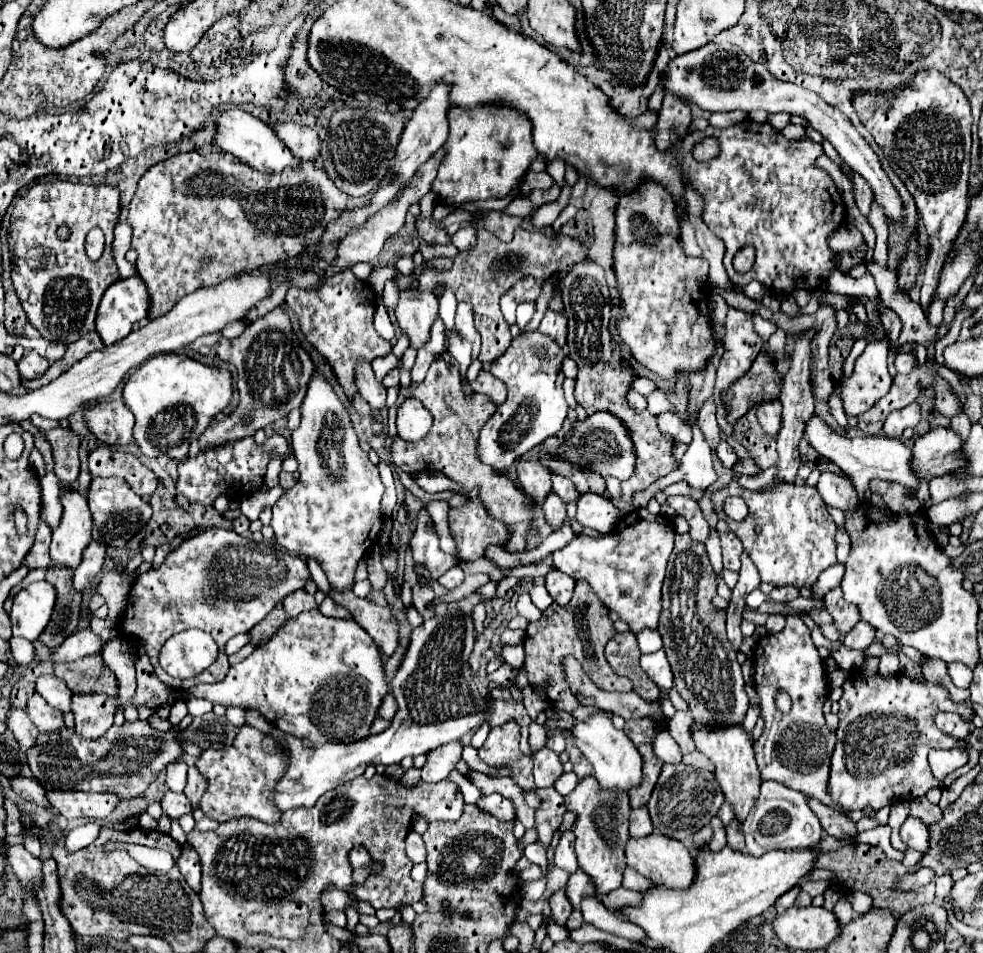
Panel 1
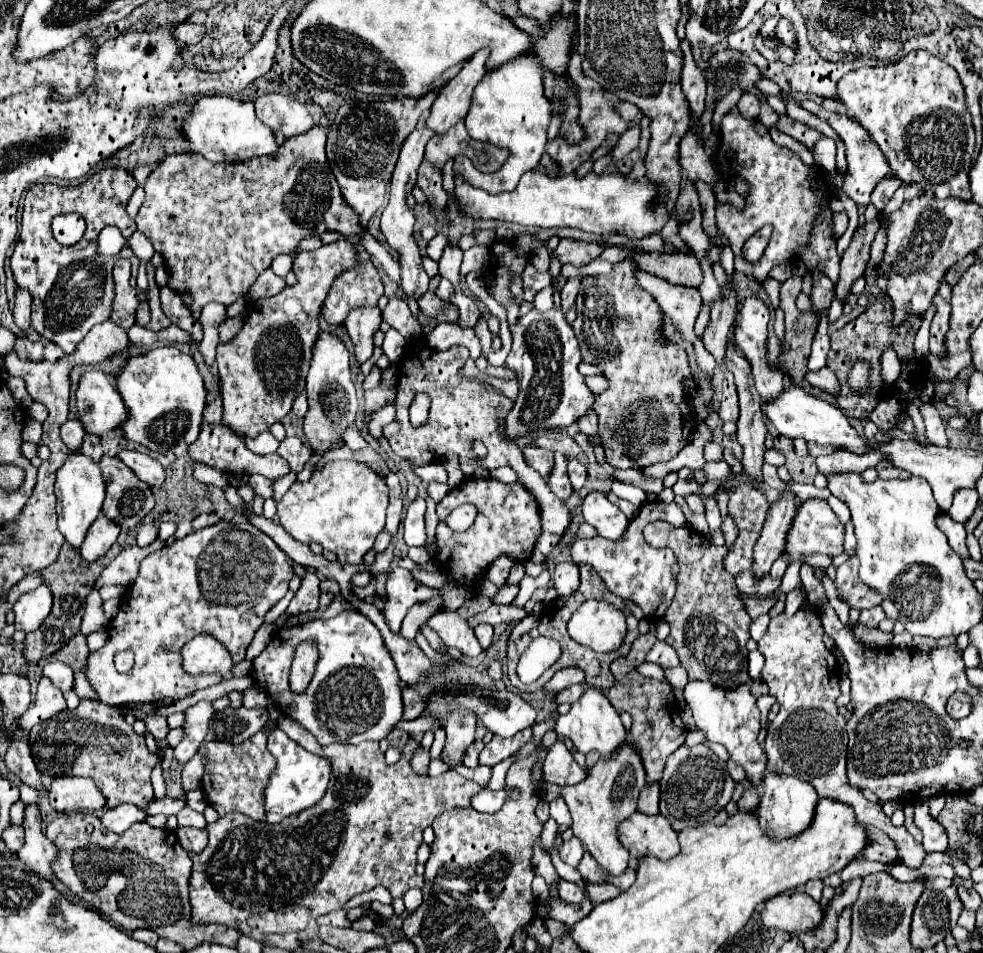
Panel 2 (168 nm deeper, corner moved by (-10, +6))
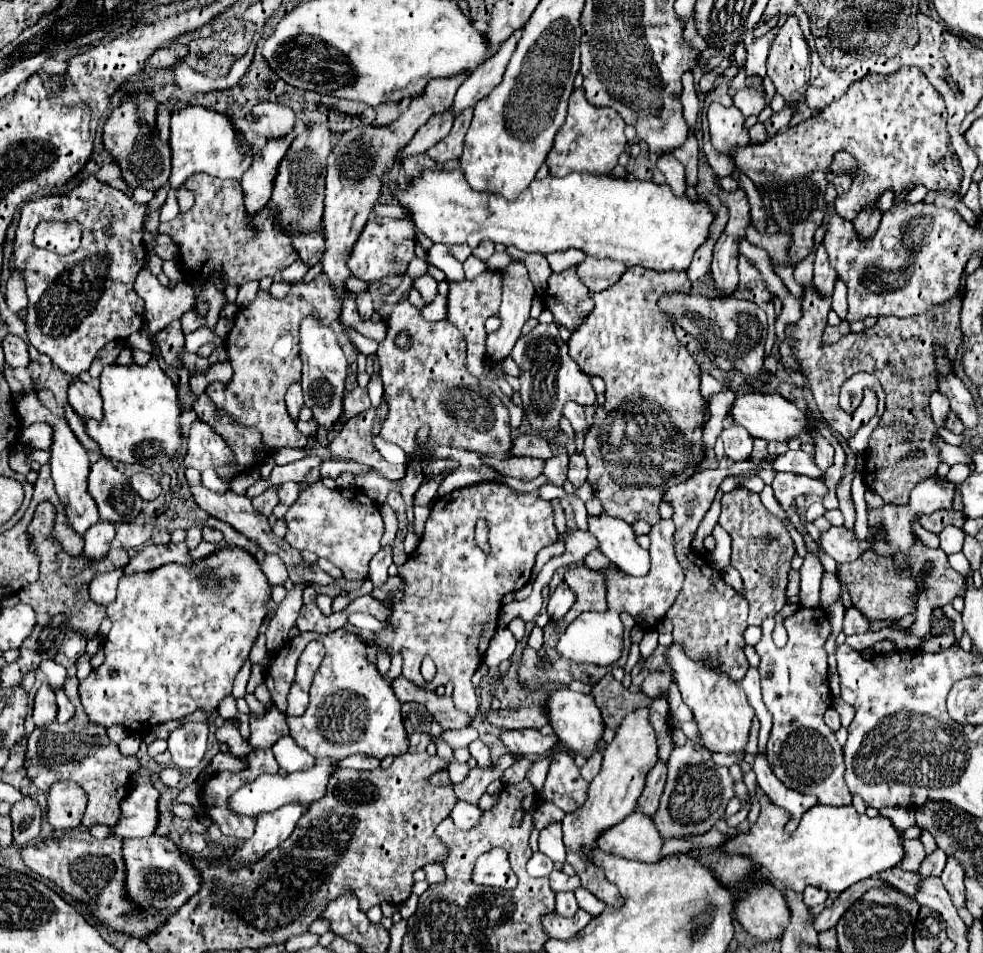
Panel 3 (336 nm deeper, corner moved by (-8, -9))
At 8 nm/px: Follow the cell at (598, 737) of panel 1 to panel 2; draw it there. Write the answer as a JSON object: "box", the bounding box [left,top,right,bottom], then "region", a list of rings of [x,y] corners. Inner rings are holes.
{"box":[556,688,628,756],"region":[[[594,688],[584,690],[580,700],[570,706],[570,712],[558,718],[556,734],[570,738],[578,748],[578,752],[582,754],[588,754],[590,750],[598,750],[602,756],[610,756],[618,746],[622,746],[628,740],[628,732],[624,730],[618,712],[610,704],[610,700],[600,690]]]}

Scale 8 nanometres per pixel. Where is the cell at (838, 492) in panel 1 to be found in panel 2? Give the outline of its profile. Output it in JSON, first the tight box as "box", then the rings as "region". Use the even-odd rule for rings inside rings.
{"box":[816,450,884,474],"region":[[[834,450],[828,456],[818,456],[816,466],[818,472],[828,474],[828,472],[858,472],[862,474],[868,468],[876,468],[884,456],[880,452],[866,452],[864,456],[856,456],[854,452],[844,452],[844,450]]]}

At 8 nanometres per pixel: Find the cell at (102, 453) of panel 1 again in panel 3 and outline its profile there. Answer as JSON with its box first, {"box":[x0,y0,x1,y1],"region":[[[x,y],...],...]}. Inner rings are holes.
{"box":[130,473,160,501],"region":[[[136,473],[130,477],[132,489],[146,501],[154,501],[160,495],[160,483],[150,473]]]}

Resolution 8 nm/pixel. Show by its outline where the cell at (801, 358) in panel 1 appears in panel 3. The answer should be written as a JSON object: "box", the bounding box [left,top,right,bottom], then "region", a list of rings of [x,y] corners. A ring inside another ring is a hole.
{"box":[814,245,836,297],"region":[[[820,245],[816,249],[816,259],[814,259],[814,289],[822,295],[822,297],[828,297],[832,295],[834,291],[834,283],[836,283],[836,271],[830,267],[828,259],[826,259],[826,251],[824,247]]]}

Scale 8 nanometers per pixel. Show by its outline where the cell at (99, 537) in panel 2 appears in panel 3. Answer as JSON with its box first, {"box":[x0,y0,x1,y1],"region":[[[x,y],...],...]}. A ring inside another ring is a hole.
{"box":[82,521,116,561],"region":[[[98,521],[84,535],[82,557],[86,557],[88,561],[102,561],[106,557],[106,553],[110,551],[110,547],[112,547],[114,533],[116,533],[116,525],[114,523]]]}

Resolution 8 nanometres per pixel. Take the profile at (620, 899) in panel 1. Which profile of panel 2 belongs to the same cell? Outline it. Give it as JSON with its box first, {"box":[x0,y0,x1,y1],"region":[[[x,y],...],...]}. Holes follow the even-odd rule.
{"box":[586,882,622,902],"region":[[[586,882],[586,896],[592,900],[592,902],[606,902],[606,900],[612,900],[620,894],[622,890],[616,888],[614,884],[590,884]]]}

